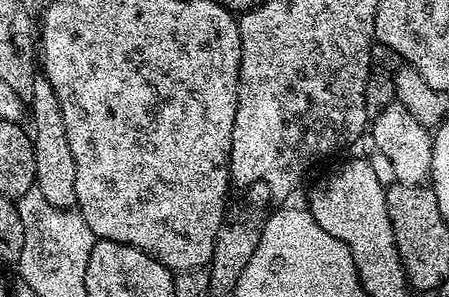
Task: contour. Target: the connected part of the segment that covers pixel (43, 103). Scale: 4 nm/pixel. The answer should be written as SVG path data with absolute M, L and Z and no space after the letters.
M38 76L30 91L30 133L34 148L34 172L36 173L35 189L50 200L50 204L61 208L72 208L76 204L76 169L74 155L70 153L70 140L66 140L66 120L62 120L62 110L58 104L58 96L54 96L54 88L47 78Z

